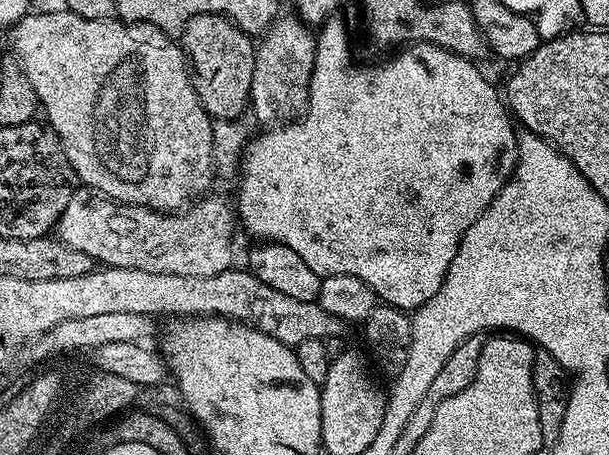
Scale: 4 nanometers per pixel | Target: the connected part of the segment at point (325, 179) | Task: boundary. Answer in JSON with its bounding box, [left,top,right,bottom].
[237,16,519,312]

